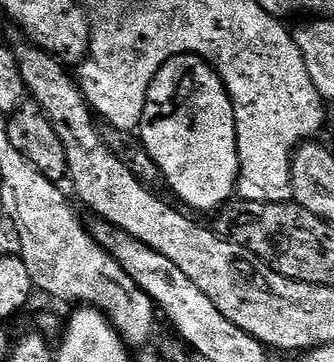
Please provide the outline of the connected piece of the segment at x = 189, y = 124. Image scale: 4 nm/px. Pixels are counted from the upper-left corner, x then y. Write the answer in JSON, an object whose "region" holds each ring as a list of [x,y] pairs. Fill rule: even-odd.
{"region":[[[174,56],[158,71],[136,135],[162,171],[165,187],[170,187],[187,209],[213,213],[235,195],[238,135],[234,104],[217,72],[205,60]]]}

